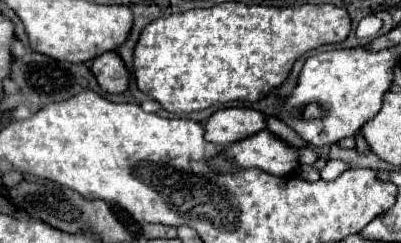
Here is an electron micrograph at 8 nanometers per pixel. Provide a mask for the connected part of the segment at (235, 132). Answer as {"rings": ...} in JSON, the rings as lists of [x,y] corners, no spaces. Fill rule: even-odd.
{"rings":[[[233,107],[221,109],[207,119],[205,125],[205,139],[217,145],[231,145],[233,141],[241,141],[253,133],[259,133],[267,127],[265,115],[247,109],[247,107]]]}

